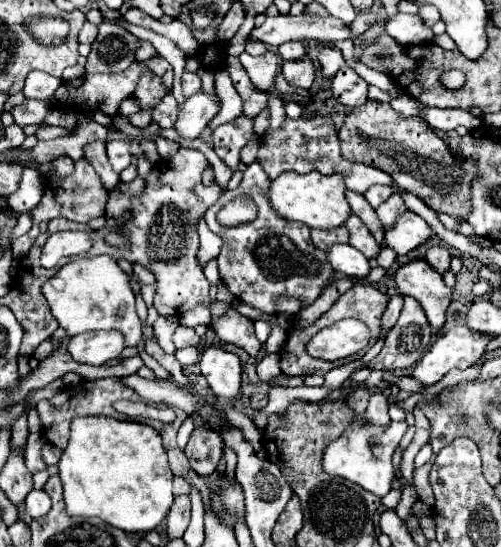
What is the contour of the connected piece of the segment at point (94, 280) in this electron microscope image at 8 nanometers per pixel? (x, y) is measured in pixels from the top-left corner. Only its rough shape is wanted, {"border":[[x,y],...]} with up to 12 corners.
{"border":[[108,257],[66,263],[42,285],[72,337],[142,339],[126,273]]}

